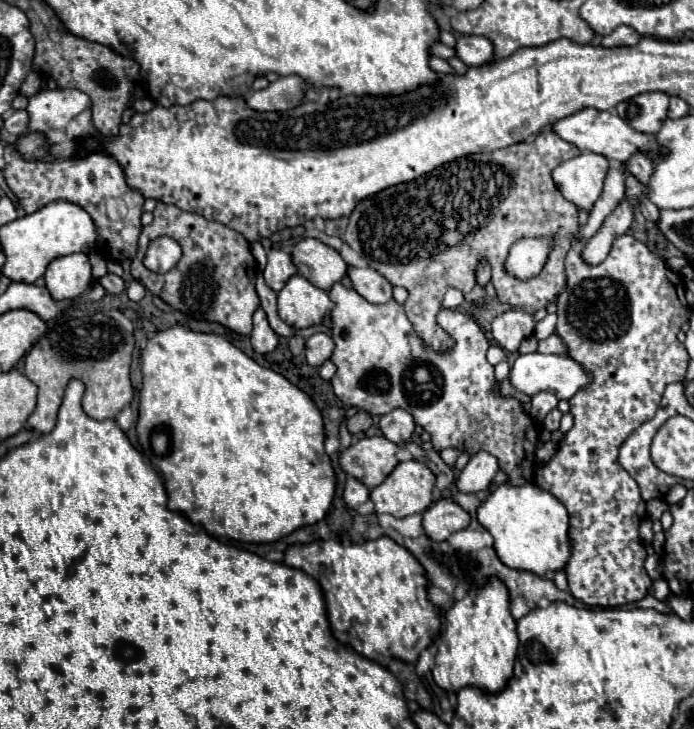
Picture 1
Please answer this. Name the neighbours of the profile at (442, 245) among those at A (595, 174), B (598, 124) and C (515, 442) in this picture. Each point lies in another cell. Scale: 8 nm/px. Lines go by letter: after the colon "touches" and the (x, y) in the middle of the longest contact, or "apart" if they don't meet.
A: touches (556, 185)
B: touches (564, 140)
C: touches (423, 338)

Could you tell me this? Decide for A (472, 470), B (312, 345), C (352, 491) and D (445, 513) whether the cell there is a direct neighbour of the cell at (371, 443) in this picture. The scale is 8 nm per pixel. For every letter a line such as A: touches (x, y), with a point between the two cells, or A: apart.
A: apart
B: apart
C: touches (359, 481)
D: apart

